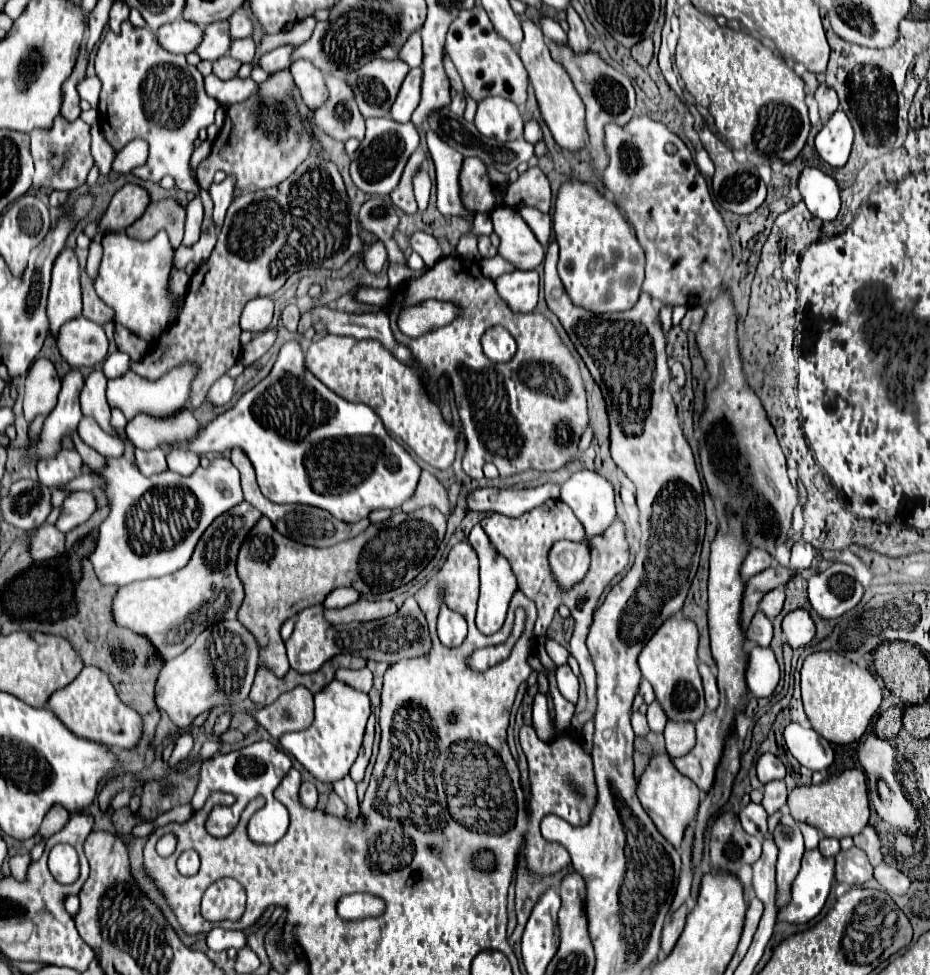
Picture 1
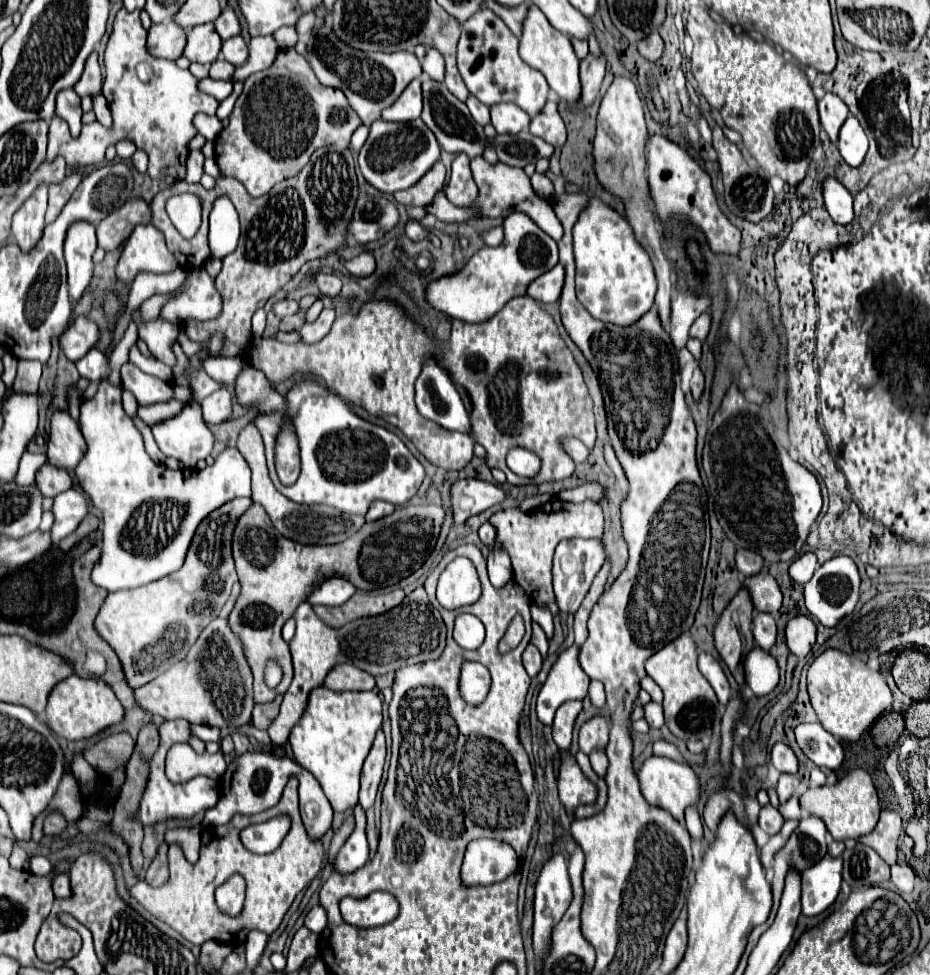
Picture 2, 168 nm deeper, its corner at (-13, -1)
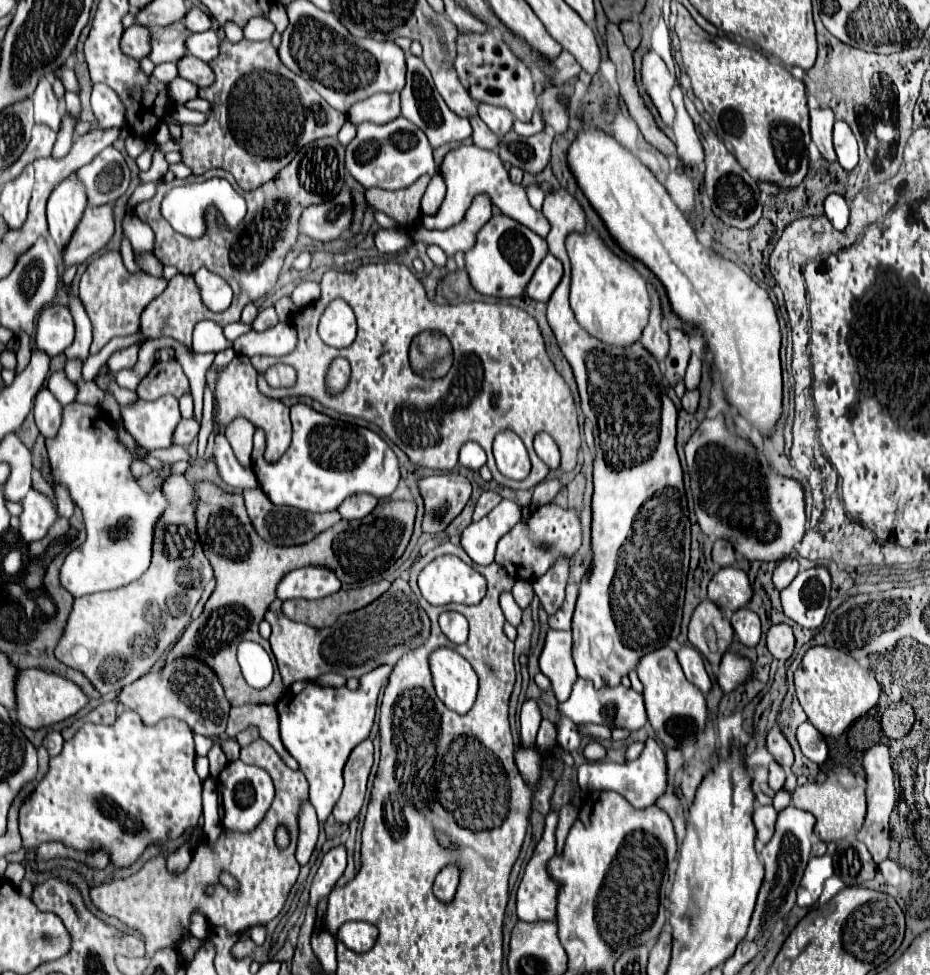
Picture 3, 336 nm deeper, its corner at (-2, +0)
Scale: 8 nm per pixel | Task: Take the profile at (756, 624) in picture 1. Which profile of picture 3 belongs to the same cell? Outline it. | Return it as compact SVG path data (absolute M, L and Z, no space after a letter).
M740 608L732 614L732 628L744 646L756 646L760 642L760 618L750 608Z

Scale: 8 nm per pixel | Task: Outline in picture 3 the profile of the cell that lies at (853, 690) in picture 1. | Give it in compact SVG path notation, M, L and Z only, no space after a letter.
M812 646L804 654L800 668L794 672L794 686L812 726L832 738L838 738L856 718L874 708L880 698L880 684L874 674L862 668L852 656L830 646Z

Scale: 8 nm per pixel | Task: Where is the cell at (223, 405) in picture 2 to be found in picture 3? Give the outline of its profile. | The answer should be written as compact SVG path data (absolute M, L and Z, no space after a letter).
M196 418L182 420L182 422L176 426L176 432L174 432L174 444L188 446L188 444L198 436L198 430L200 430L200 424L196 422Z

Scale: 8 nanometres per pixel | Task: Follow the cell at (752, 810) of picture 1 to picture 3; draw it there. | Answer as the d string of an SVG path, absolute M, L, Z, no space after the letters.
M756 806L754 810L754 824L756 824L755 849L762 851L772 834L774 834L774 824L776 824L776 810L772 806Z

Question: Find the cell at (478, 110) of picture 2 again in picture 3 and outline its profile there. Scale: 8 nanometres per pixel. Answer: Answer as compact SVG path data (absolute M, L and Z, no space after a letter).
M476 116L476 118L470 118L470 124L472 124L472 138L474 138L474 144L478 148L484 148L484 150L496 150L498 144L500 144L500 138L488 130L488 126Z

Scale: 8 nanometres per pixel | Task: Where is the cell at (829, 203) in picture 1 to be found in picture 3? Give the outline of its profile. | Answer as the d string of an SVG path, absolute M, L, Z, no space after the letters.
M830 194L824 202L824 210L826 210L826 218L832 222L836 230L844 230L848 226L850 210L846 200L840 194Z

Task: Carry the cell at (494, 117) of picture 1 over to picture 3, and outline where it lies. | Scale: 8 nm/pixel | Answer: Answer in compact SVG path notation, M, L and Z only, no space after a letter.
M478 104L478 114L484 120L484 124L496 132L496 136L504 136L506 132L512 130L512 112L504 110L500 106L492 106L492 104Z

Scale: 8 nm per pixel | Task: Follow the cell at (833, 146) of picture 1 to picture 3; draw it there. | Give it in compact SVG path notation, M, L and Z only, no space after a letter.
M838 120L834 124L834 148L838 154L838 162L844 170L852 170L858 164L858 144L848 124Z

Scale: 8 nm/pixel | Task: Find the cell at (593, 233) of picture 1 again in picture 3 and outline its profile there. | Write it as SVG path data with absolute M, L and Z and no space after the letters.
M588 228L584 234L570 234L566 248L572 262L570 306L580 326L590 336L596 336L612 346L638 342L650 316L650 298L644 278L632 264L620 260L612 250L608 250L592 228Z

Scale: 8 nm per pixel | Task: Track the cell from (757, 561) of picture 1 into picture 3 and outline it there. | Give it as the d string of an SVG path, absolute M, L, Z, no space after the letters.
M716 540L712 548L712 562L722 568L722 566L732 566L734 564L734 548L728 544L728 540Z

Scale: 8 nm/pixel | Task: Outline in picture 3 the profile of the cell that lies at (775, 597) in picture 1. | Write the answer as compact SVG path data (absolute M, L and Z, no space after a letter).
M720 568L708 582L708 600L712 600L720 610L738 610L752 598L752 588L744 570Z

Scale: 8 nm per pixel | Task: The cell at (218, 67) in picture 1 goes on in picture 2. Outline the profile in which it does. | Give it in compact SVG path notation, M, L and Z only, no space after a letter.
M223 57L217 59L217 61L211 65L211 69L209 69L209 77L211 77L211 79L231 81L231 79L233 79L233 73L235 73L235 65L231 65L229 61L223 61Z

